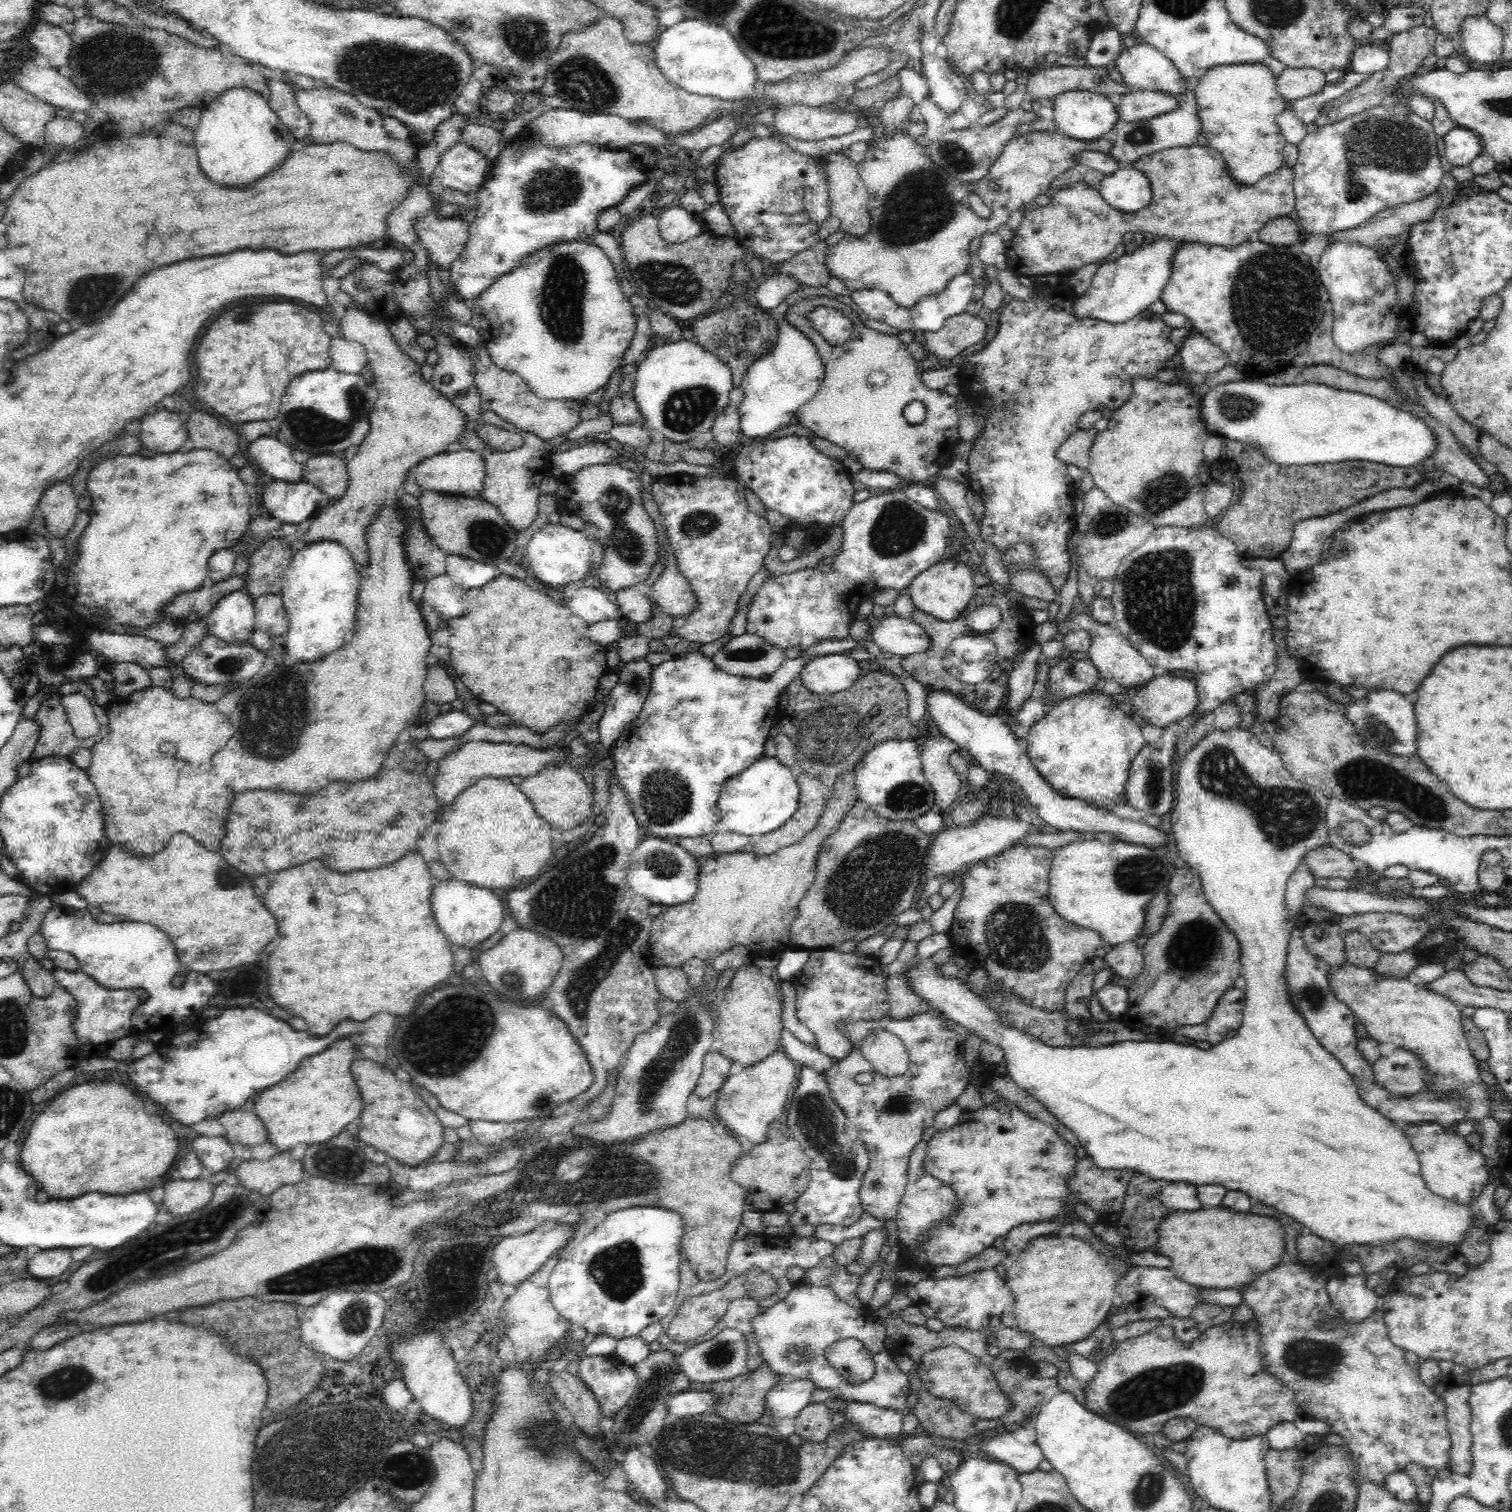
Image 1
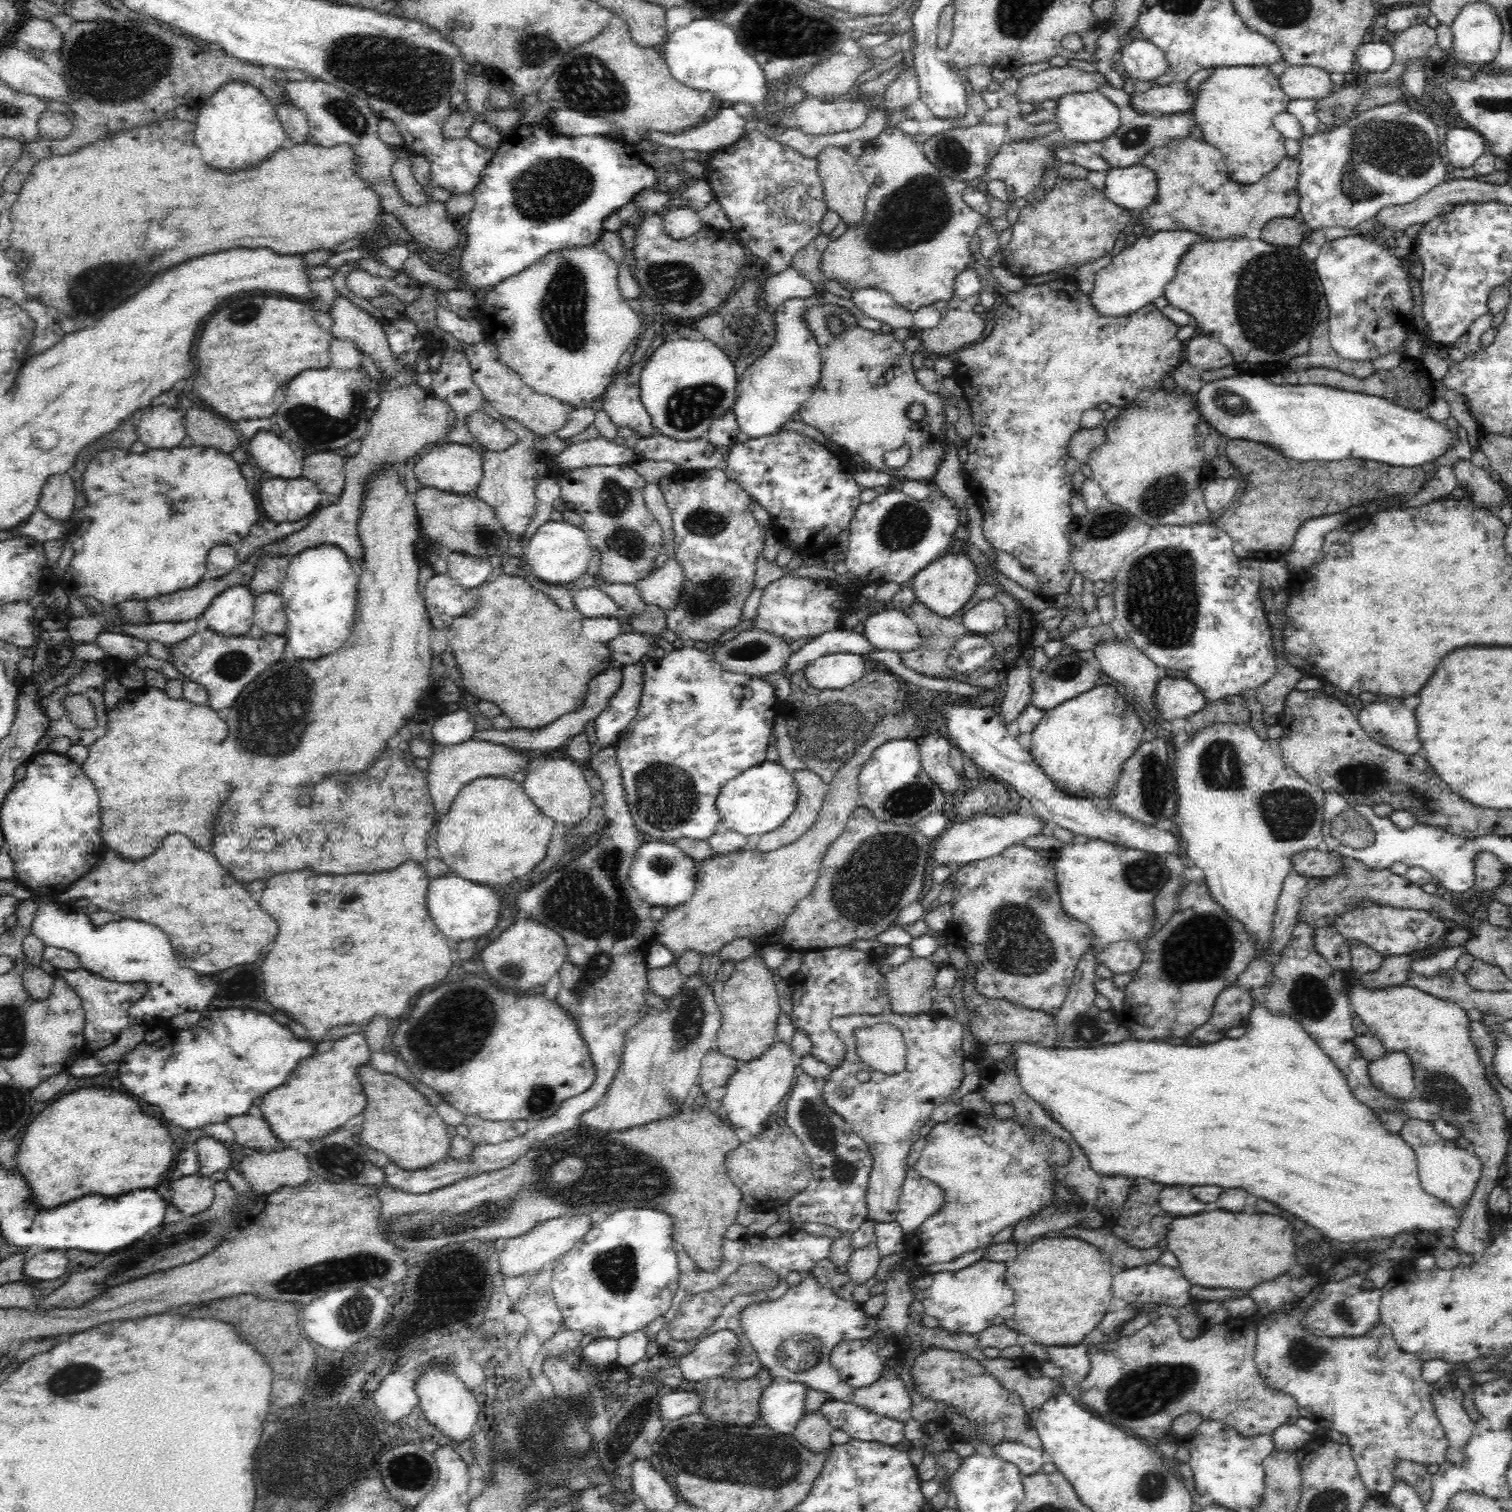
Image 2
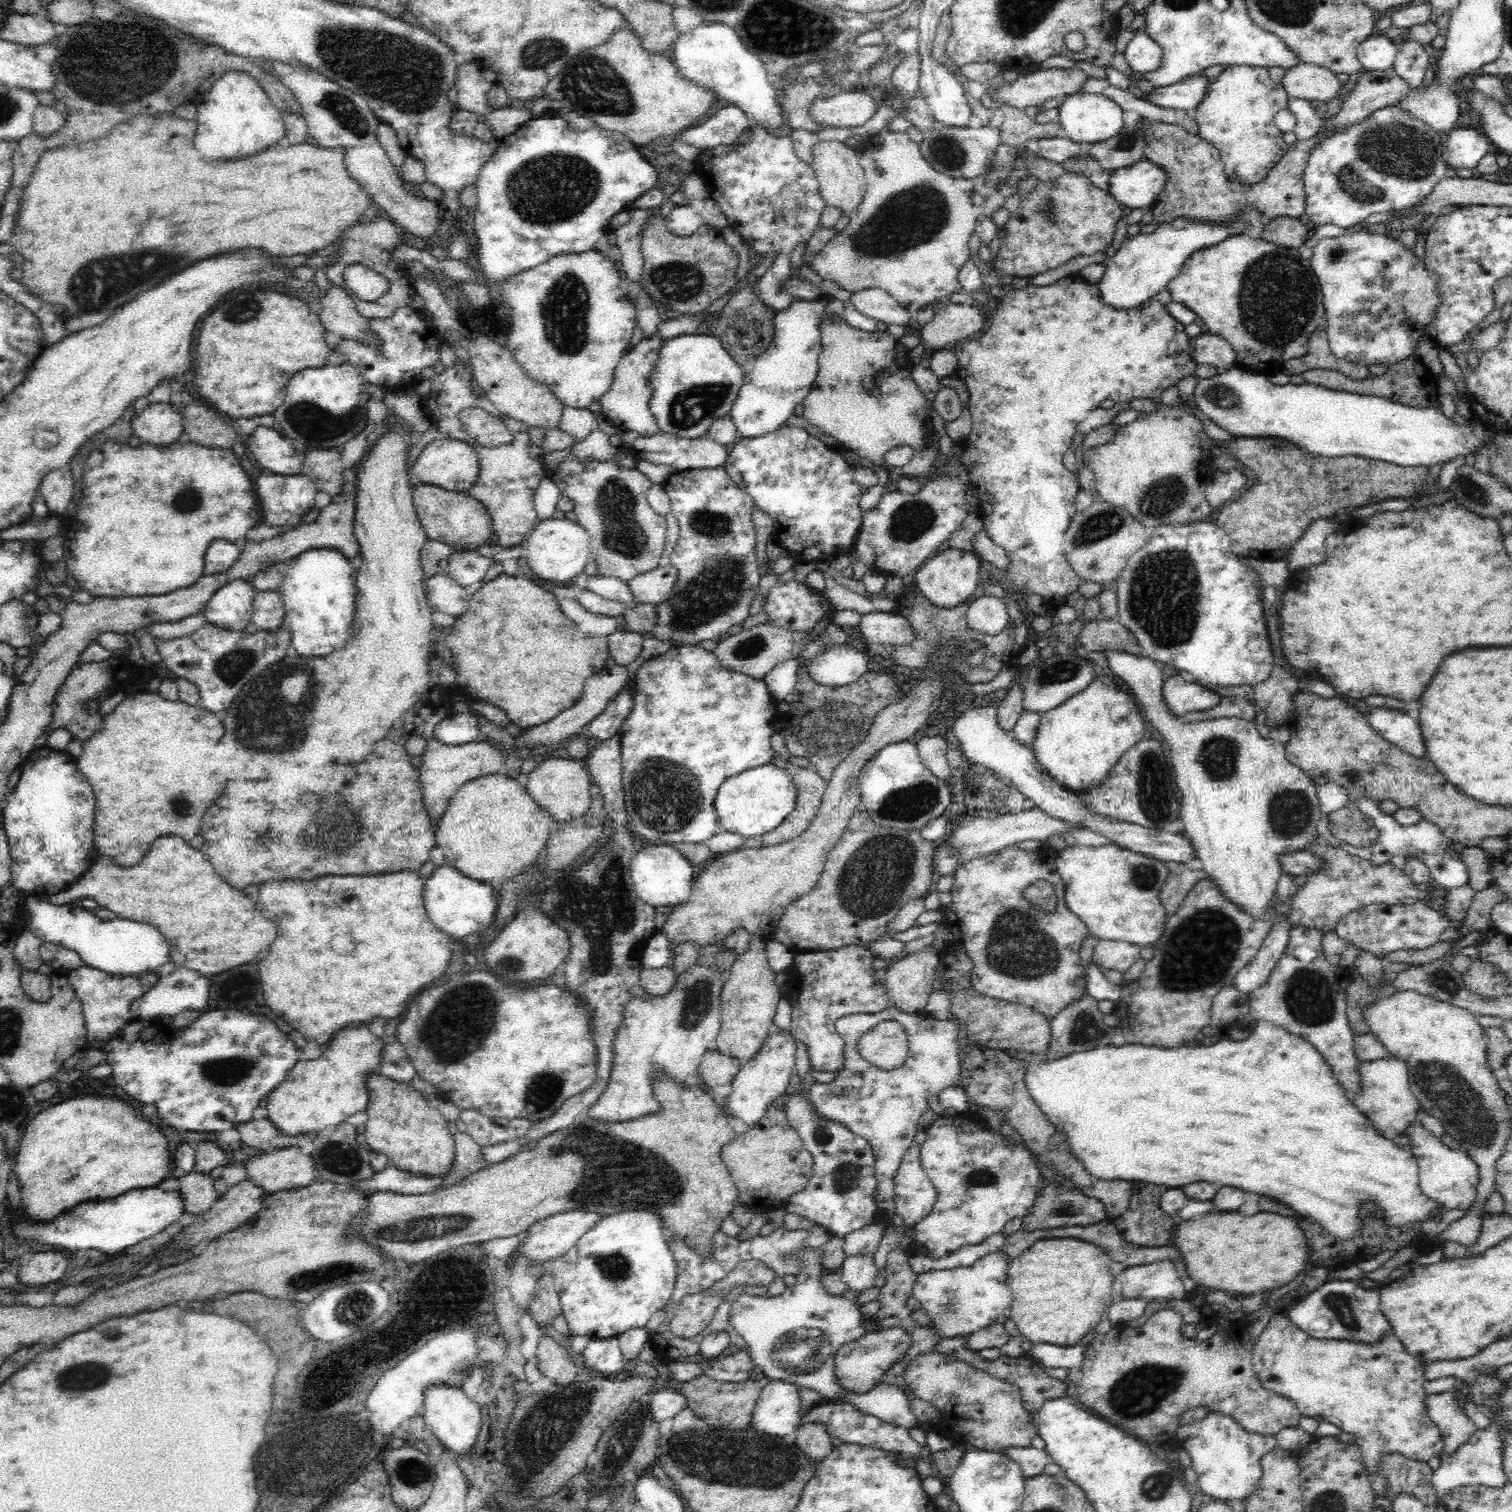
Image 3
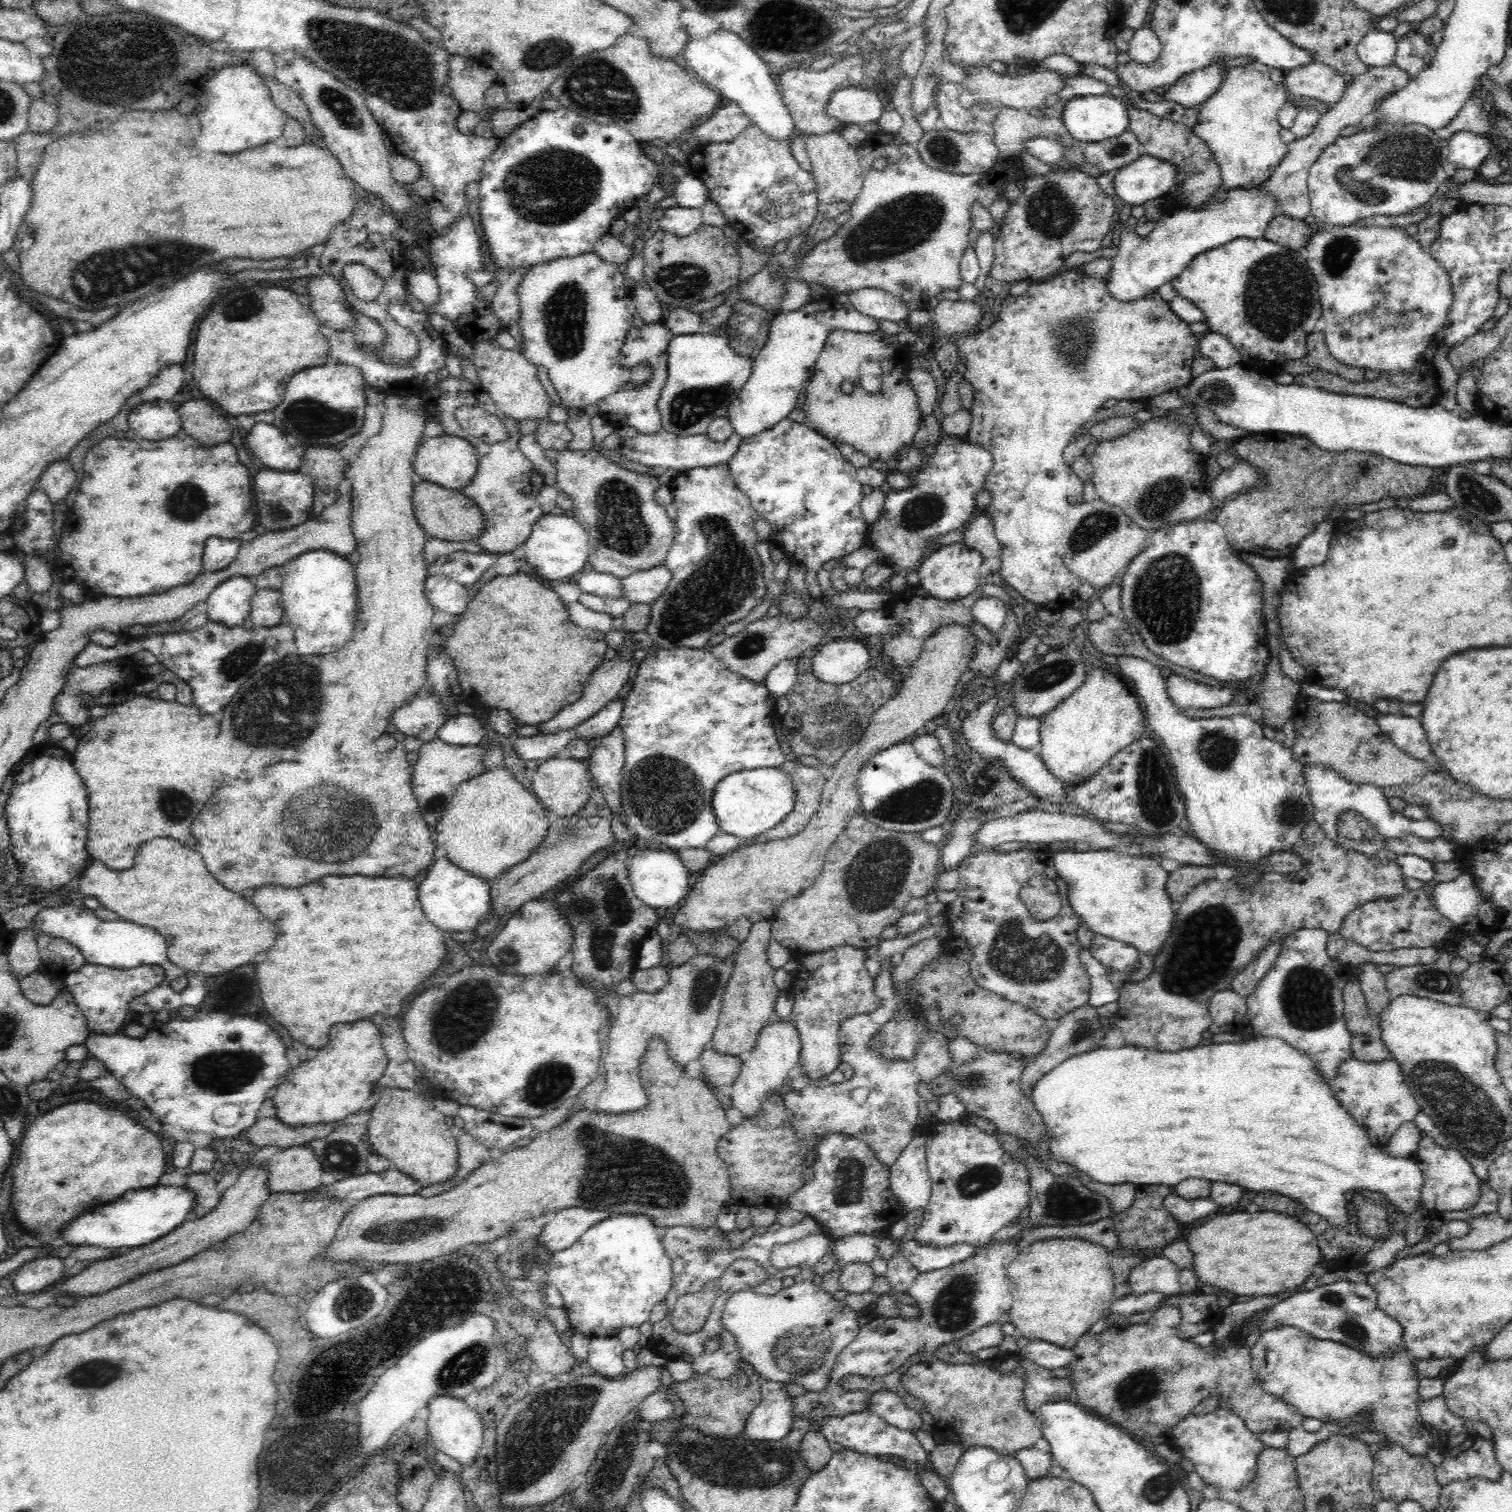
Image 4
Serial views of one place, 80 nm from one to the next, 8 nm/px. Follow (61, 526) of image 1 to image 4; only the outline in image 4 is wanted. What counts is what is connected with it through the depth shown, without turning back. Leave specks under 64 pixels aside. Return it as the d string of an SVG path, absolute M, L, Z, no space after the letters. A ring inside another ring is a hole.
M54 462L52 468L46 470L46 474L42 474L40 480L40 489L47 494L52 506L64 503L68 492L74 486L74 470L68 462Z

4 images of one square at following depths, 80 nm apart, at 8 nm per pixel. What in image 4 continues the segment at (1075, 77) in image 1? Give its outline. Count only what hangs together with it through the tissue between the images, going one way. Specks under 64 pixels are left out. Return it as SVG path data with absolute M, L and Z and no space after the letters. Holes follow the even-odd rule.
M980 68L976 70L972 76L966 76L966 88L980 92L980 100L988 100L988 102L1000 102L1003 106L1014 108L1016 110L1039 108L1044 104L1046 98L1050 95L1058 95L1064 86L1068 84L1070 77L1066 75L1058 75L1055 70L1038 71L1034 70L1025 76L1000 76L990 72L988 68Z

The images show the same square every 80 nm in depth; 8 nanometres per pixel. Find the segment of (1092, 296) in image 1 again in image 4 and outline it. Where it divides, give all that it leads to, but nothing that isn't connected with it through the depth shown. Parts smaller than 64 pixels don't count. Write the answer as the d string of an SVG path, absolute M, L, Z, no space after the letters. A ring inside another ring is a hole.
M1256 186L1244 189L1229 189L1222 200L1210 203L1204 208L1184 209L1164 214L1160 224L1160 244L1148 244L1146 238L1132 232L1128 227L1122 230L1116 254L1111 258L1108 293L1120 301L1133 301L1158 291L1162 284L1168 284L1177 277L1200 253L1218 248L1236 238L1256 239L1263 236L1272 217L1277 214L1276 200L1272 195L1258 192Z

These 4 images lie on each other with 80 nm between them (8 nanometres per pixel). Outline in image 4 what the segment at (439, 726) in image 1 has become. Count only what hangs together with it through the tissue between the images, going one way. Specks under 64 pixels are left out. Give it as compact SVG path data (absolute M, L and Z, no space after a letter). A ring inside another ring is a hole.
M457 714L448 718L438 728L437 737L446 744L464 747L479 745L486 740L486 733L482 724L474 715Z

